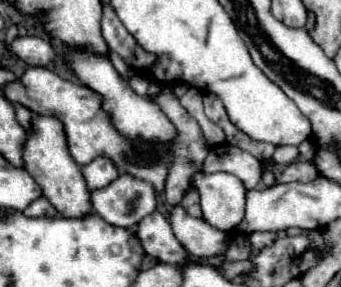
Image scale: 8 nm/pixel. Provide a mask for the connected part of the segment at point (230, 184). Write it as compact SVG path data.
M197 170L191 176L191 186L201 196L203 220L217 230L231 232L245 214L245 186L227 172L207 174Z

